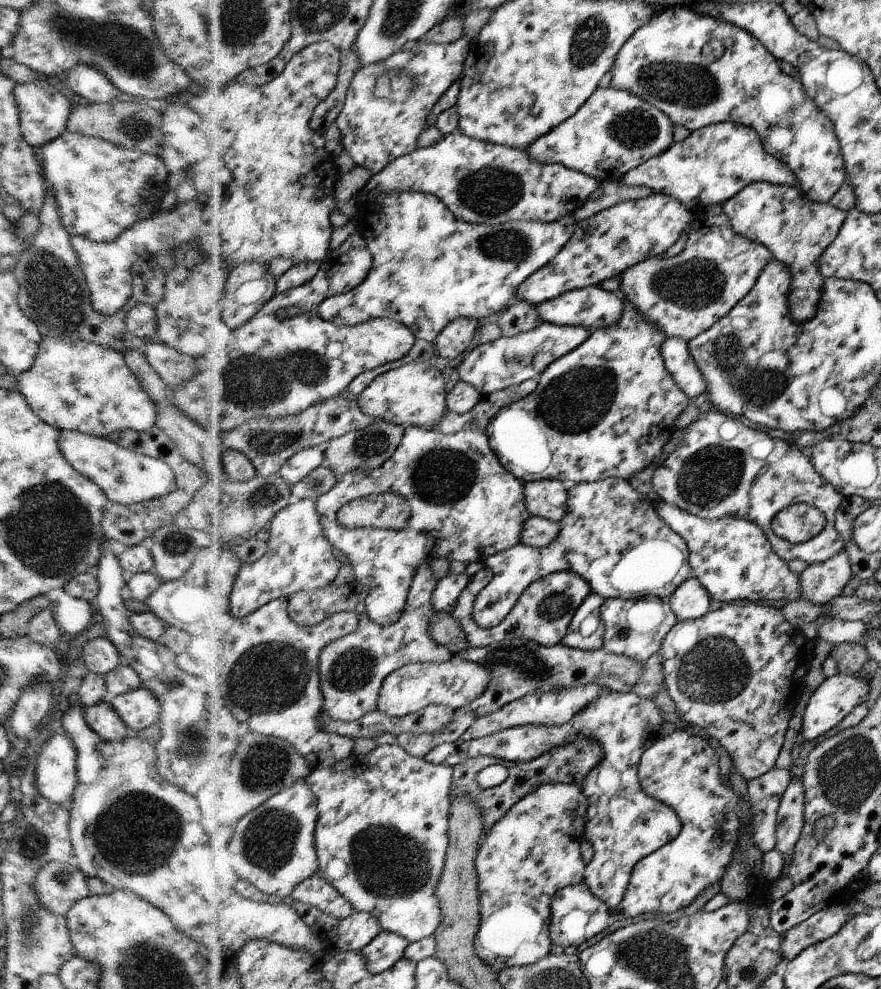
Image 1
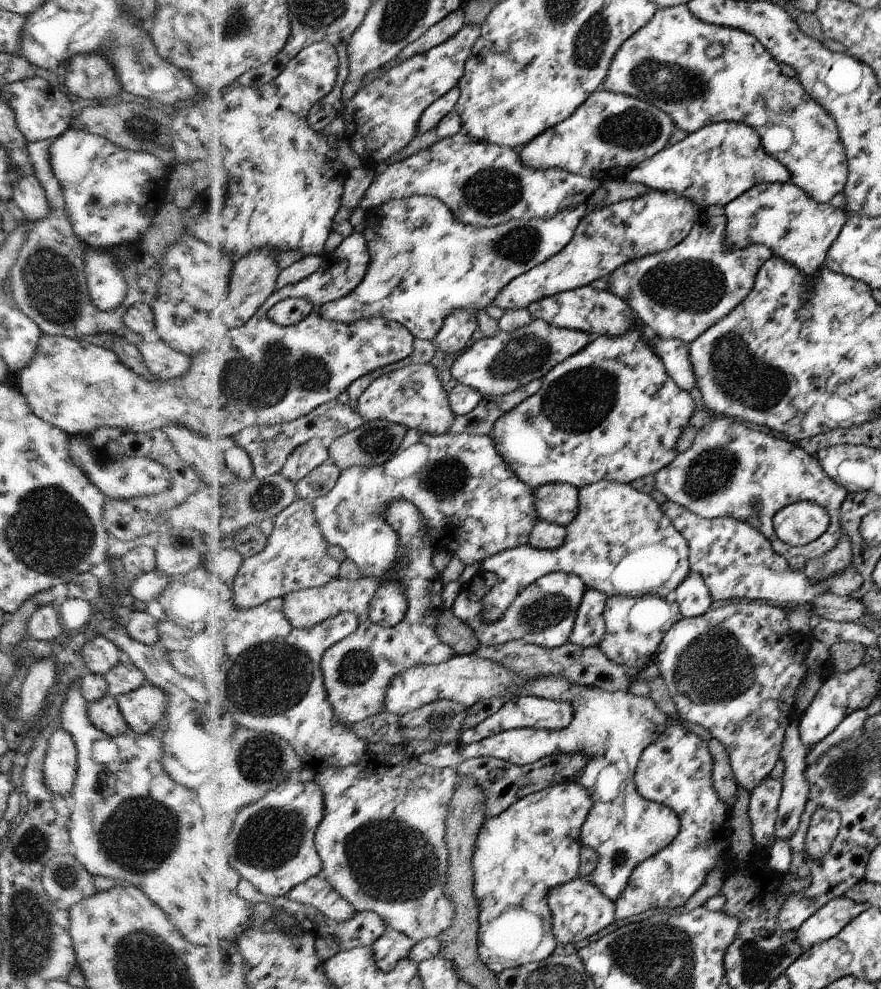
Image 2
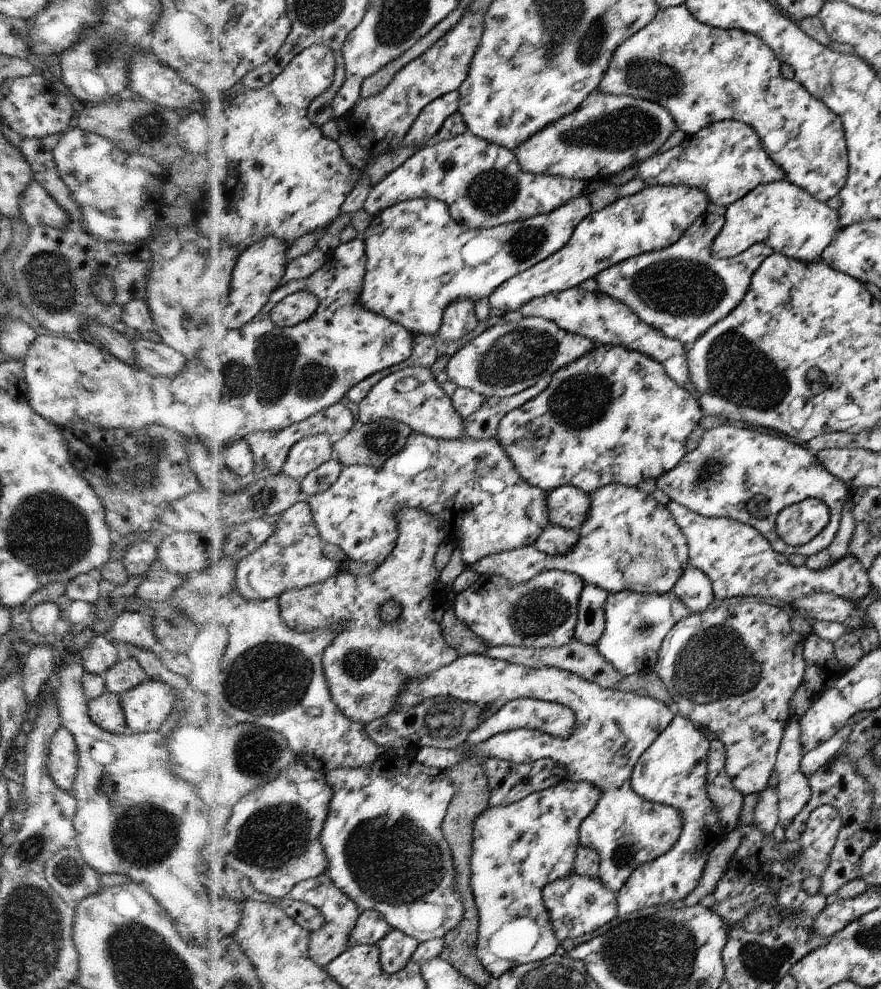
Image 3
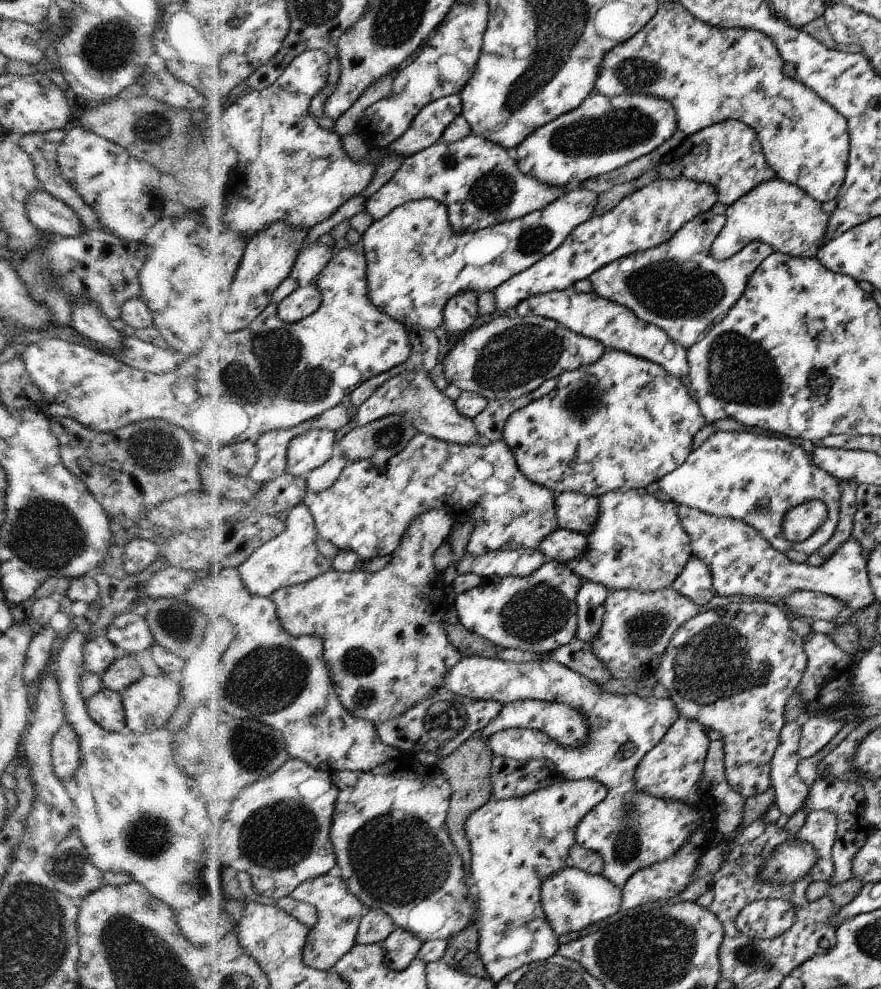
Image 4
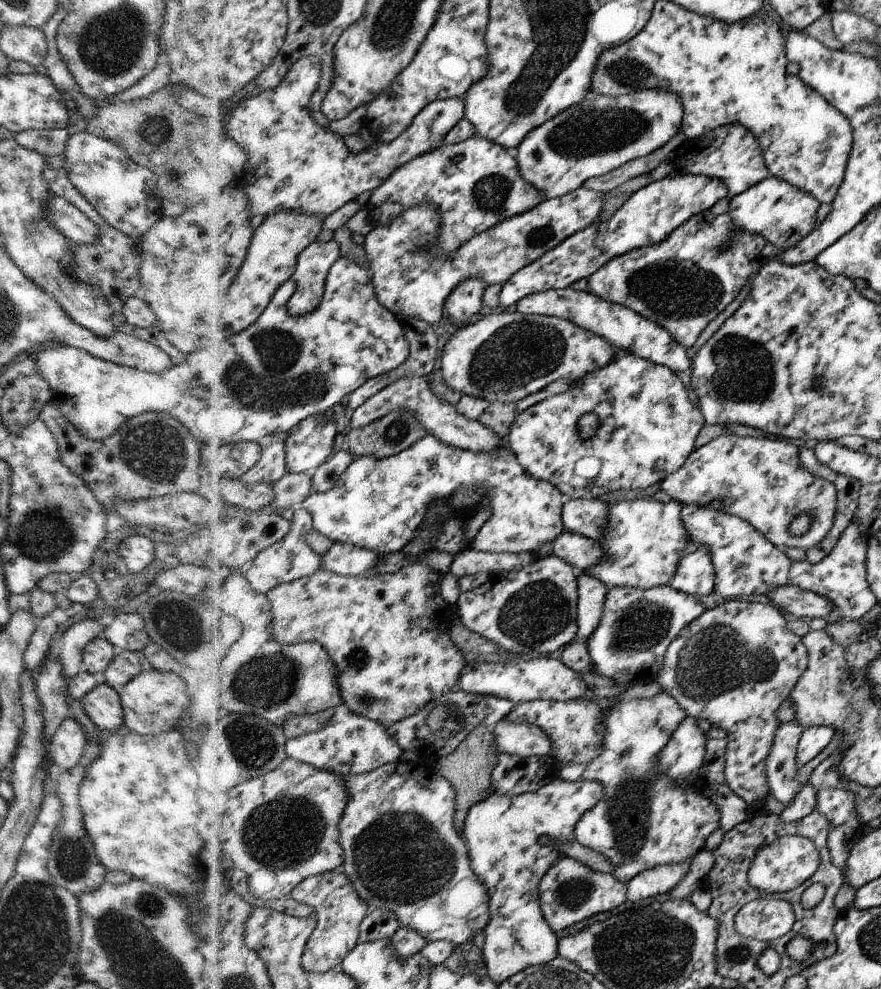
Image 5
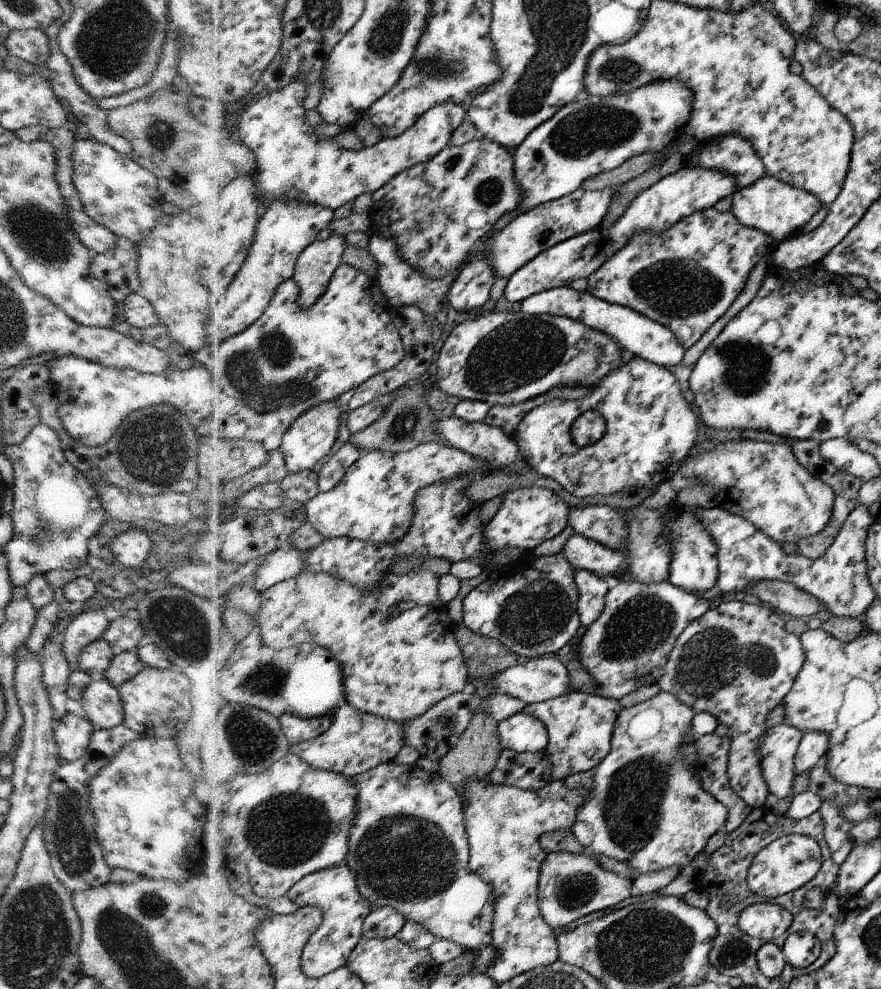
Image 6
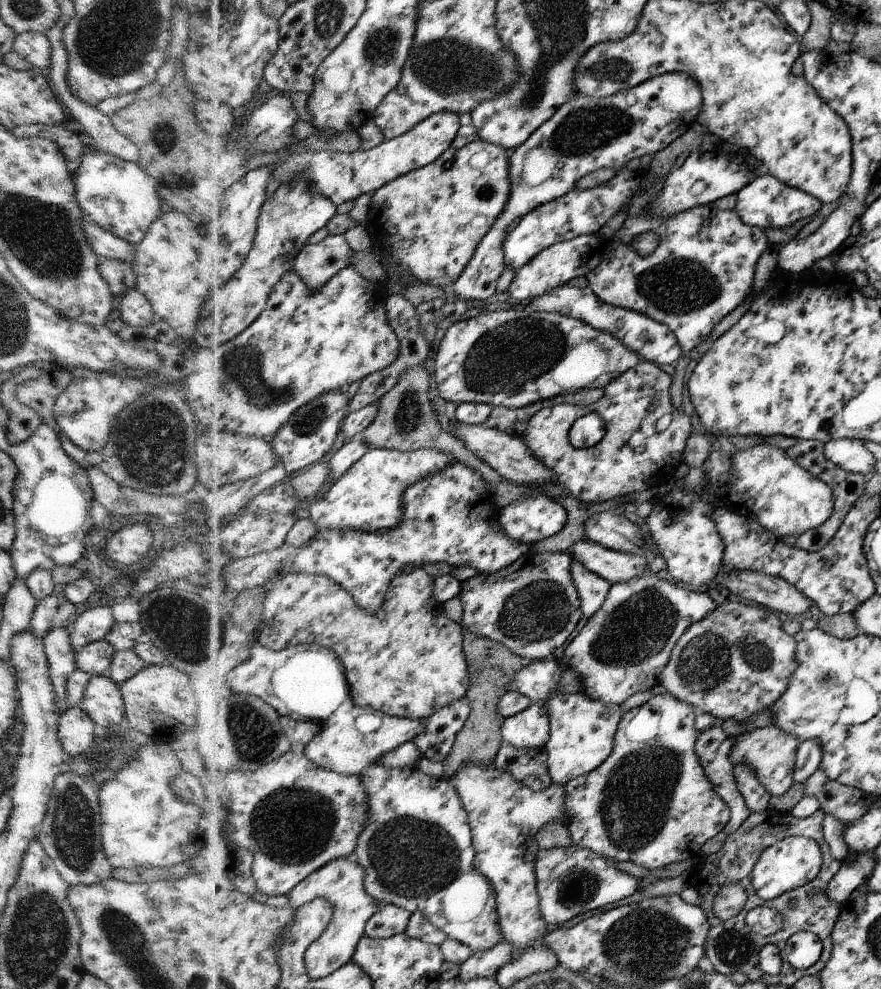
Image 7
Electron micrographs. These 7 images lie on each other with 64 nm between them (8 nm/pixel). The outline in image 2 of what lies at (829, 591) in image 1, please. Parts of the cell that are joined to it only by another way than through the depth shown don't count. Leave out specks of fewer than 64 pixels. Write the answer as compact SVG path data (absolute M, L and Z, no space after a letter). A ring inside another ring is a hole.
M848 528L841 530L840 540L832 550L821 557L807 561L804 572L809 579L813 581L821 581L822 578L827 579L851 564L851 543L853 540L850 540L846 530Z

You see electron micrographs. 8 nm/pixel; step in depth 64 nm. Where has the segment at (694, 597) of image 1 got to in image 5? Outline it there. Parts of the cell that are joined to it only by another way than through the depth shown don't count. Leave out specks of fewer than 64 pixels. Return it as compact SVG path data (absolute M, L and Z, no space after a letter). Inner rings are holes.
M690 540L686 554L682 556L682 562L669 585L684 594L700 598L715 592L716 571L710 560L708 546Z

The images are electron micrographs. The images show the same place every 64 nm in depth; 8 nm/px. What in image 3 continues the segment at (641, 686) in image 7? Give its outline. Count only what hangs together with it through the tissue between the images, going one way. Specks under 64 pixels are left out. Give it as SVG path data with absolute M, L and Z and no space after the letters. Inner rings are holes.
M625 590L609 593L605 602L605 632L594 646L624 677L655 670L662 644L674 626L690 616L691 610L673 591L664 594Z

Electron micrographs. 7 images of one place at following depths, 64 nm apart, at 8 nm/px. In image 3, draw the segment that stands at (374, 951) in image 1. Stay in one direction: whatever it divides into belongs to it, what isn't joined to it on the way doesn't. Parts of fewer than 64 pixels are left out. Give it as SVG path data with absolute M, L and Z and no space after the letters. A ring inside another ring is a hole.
M394 929L378 944L381 946L381 961L384 968L390 973L404 970L413 961L421 943L420 939L406 934L403 930Z

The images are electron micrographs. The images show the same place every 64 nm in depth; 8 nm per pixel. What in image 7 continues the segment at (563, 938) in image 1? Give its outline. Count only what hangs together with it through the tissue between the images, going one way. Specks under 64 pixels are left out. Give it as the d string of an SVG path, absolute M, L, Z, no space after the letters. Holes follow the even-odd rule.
M570 845L568 848L538 850L537 892L542 919L547 925L560 926L572 918L606 908L638 891L640 879L616 868L614 860L600 854L596 847Z

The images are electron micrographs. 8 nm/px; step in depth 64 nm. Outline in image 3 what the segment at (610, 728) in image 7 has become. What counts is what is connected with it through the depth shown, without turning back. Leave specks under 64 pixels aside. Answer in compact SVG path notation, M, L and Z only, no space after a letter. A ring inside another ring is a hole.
M519 698L503 704L493 715L484 719L467 737L464 745L472 746L488 741L495 734L512 729L536 729L543 733L567 739L573 734L577 717L574 711L563 703L541 701L540 699Z

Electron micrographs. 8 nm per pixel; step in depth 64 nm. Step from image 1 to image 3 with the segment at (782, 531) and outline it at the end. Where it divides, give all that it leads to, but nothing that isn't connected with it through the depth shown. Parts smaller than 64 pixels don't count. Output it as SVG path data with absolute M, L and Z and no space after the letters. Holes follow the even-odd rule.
M806 499L789 506L776 522L778 534L790 545L810 542L830 520L828 507L822 500Z

